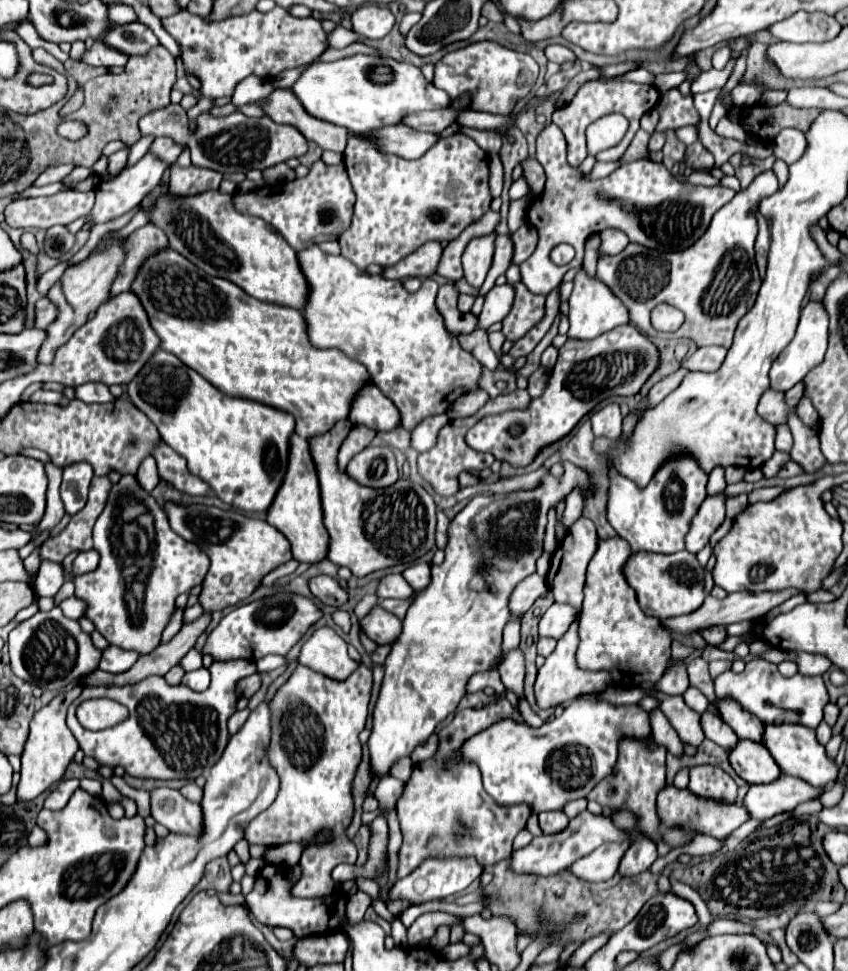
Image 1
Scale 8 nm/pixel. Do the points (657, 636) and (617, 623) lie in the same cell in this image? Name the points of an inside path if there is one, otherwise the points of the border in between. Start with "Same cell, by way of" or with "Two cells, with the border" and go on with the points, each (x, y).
Same cell, by way of (639, 634)

